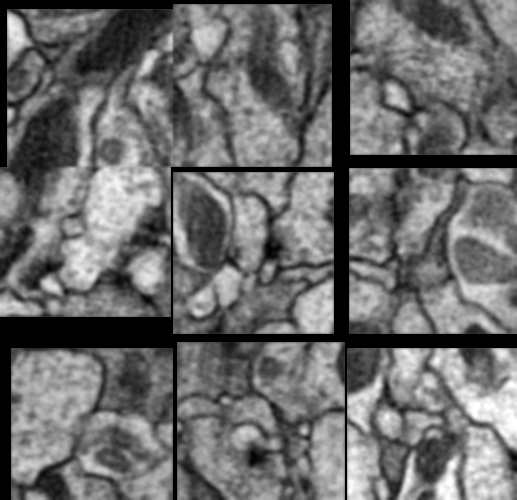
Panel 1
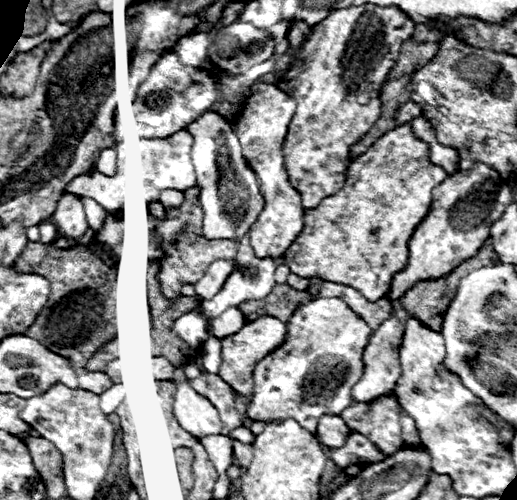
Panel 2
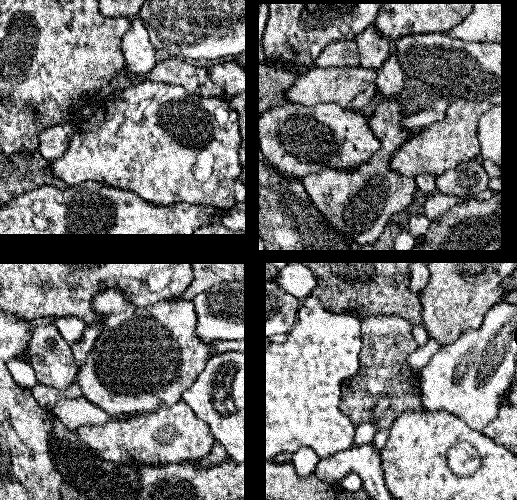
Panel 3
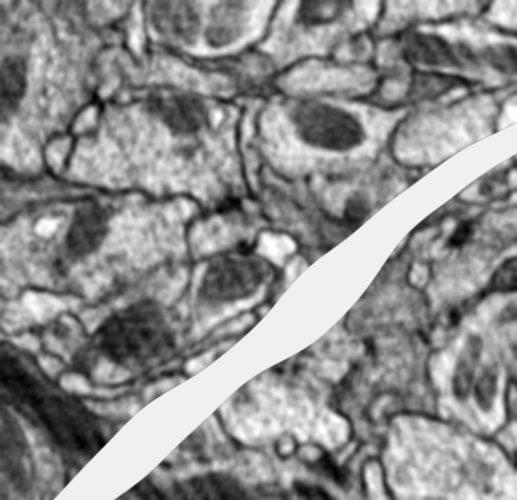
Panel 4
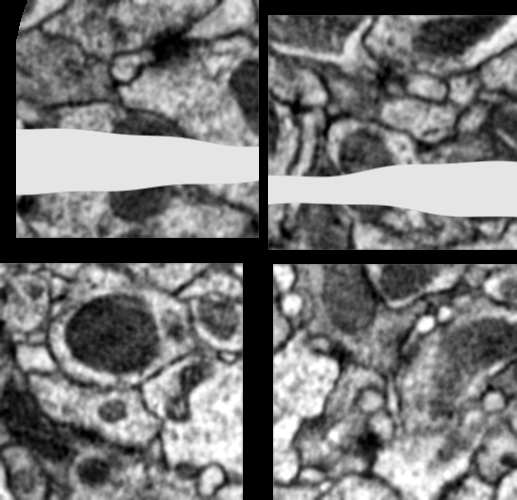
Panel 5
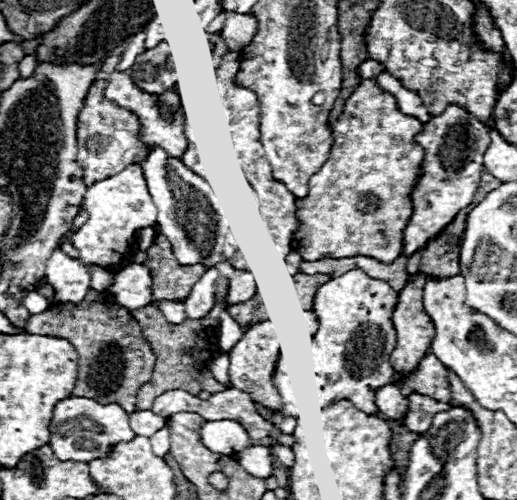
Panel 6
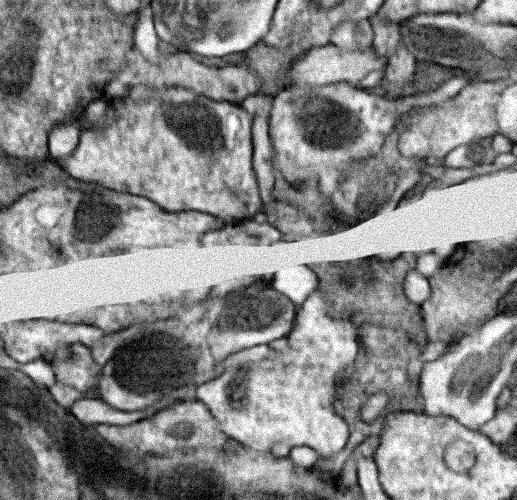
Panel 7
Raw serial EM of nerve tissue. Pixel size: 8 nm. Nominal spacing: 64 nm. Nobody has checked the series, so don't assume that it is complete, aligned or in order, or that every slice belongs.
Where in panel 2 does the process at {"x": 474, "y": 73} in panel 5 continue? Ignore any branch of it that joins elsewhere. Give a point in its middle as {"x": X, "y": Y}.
{"x": 357, "y": 452}

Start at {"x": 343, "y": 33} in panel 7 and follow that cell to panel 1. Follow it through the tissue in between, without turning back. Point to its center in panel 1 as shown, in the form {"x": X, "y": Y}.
{"x": 428, "y": 395}

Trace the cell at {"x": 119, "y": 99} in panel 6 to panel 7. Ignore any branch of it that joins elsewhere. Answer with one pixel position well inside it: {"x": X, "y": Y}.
{"x": 167, "y": 363}

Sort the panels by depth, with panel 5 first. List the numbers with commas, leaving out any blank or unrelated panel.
5, 3, 7, 4, 1, 6, 2

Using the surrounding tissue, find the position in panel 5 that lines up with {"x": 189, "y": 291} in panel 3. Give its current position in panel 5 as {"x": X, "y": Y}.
{"x": 182, "y": 292}

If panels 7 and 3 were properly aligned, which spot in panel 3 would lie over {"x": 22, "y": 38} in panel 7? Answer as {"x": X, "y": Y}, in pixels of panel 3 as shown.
{"x": 14, "y": 47}

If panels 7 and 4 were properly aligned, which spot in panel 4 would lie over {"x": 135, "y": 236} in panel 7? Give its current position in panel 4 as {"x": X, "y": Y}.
{"x": 129, "y": 240}

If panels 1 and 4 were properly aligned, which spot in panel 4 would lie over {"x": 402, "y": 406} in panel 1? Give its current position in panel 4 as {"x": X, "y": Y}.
{"x": 373, "y": 82}

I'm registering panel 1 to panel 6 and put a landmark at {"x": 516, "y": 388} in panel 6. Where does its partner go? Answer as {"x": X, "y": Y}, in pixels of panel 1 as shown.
{"x": 508, "y": 402}

